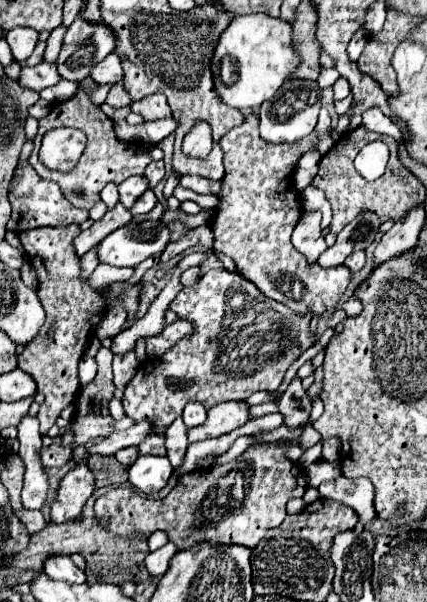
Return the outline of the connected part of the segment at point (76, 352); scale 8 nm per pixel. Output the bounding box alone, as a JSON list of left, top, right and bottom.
[19,223,123,435]

